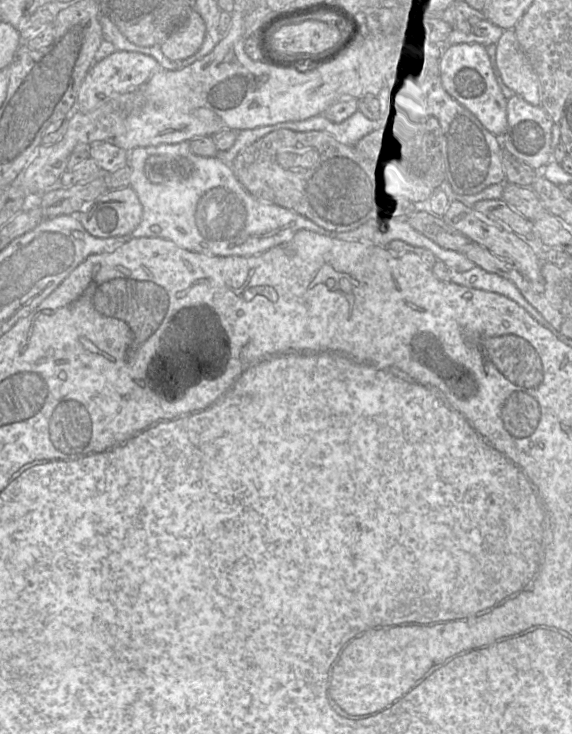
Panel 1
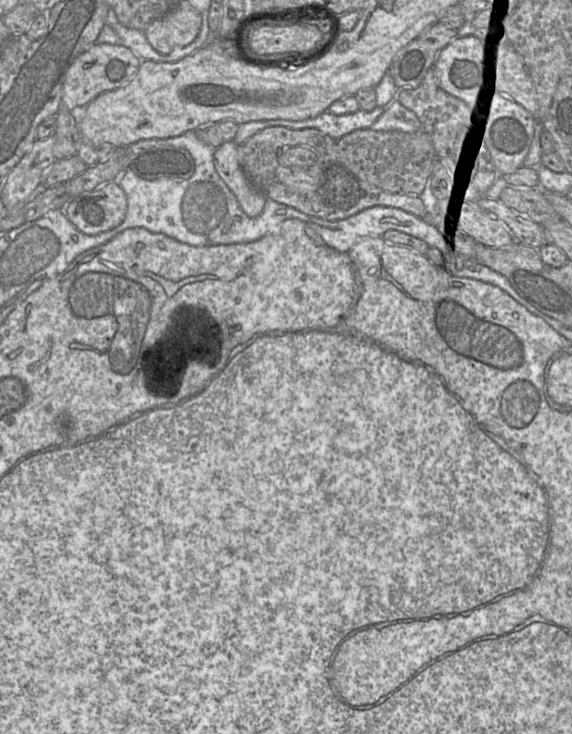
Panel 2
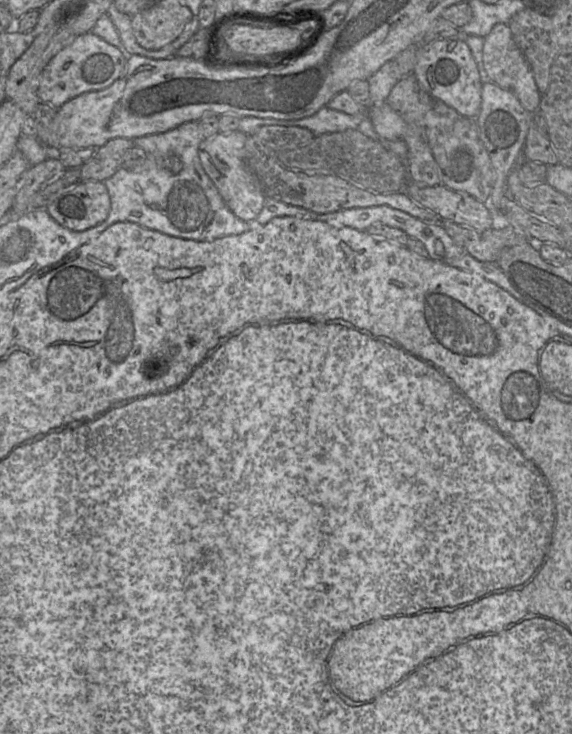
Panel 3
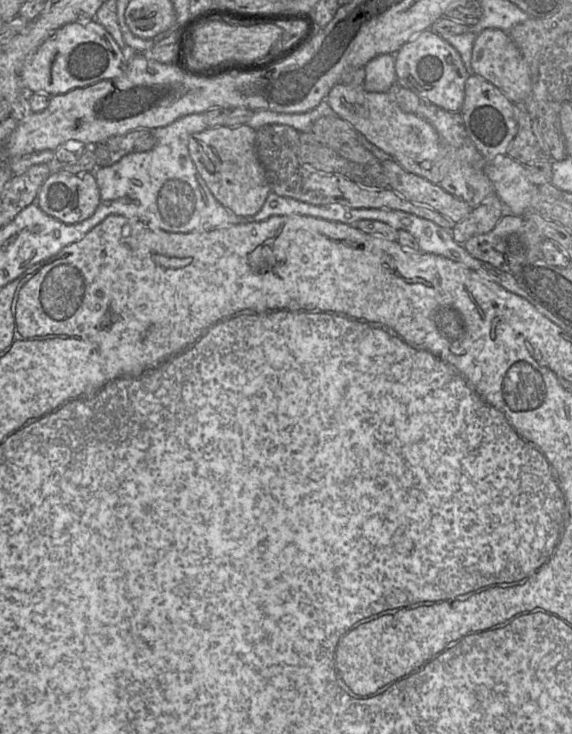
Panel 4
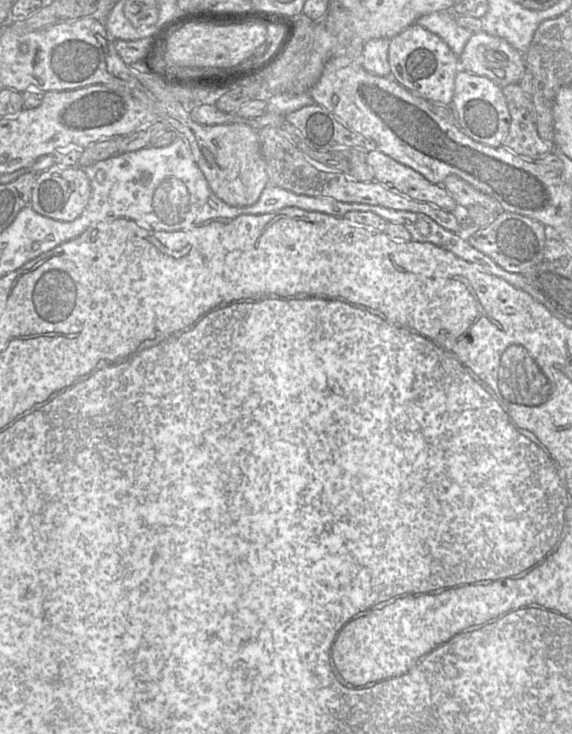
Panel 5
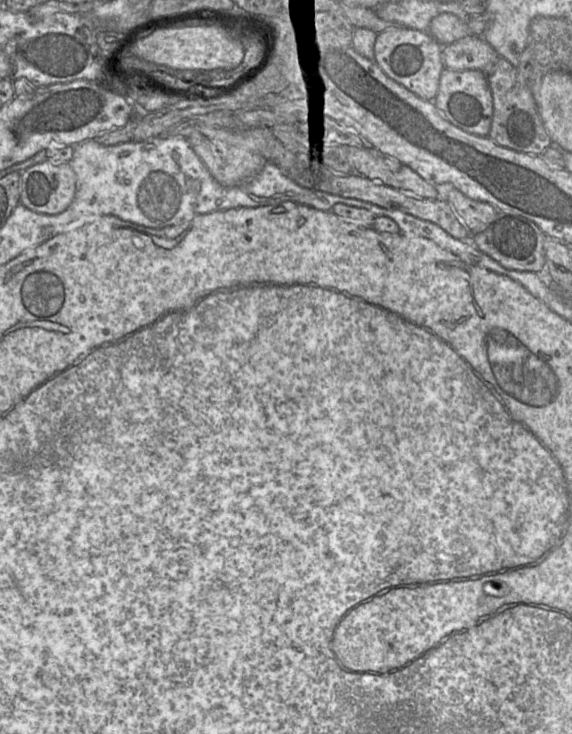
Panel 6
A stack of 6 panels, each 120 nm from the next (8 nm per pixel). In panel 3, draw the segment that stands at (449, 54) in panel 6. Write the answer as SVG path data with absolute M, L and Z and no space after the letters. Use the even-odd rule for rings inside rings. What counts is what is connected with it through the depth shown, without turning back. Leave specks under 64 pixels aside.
M508 24L495 25L484 37L483 64L493 83L515 94L521 105L529 113L538 111L542 94L537 89L533 72L520 48L515 43Z

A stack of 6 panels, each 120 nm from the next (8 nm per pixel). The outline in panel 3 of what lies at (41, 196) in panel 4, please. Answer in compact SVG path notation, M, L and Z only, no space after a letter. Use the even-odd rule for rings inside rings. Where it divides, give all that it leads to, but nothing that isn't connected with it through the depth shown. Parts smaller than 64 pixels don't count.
M79 181L56 193L46 211L61 226L79 232L105 221L110 207L103 182Z

